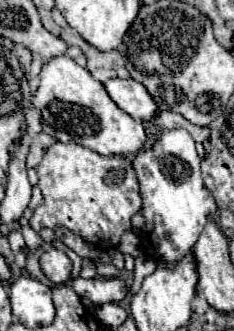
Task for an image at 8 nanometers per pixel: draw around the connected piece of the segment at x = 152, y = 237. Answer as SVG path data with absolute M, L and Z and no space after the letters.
M185 129L163 131L163 135L155 141L151 151L139 151L137 157L133 159L133 169L135 169L137 181L139 181L141 199L143 199L141 215L145 217L145 225L139 229L139 233L141 233L141 241L143 241L147 255L151 255L153 259L179 261L181 257L185 257L197 243L209 217L213 217L217 213L213 195L205 189L205 185L201 181L199 163L201 163L201 159L195 151L195 141L191 139L191 135Z

